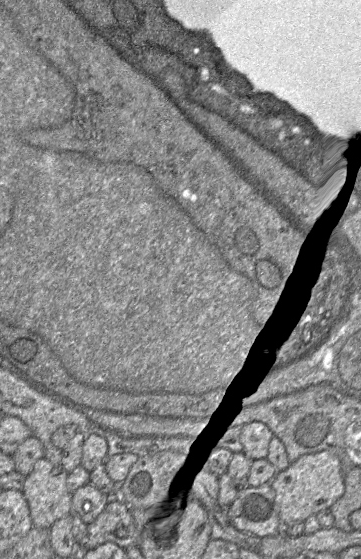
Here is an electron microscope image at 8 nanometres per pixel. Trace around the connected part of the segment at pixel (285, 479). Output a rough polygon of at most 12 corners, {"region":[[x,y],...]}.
{"region":[[328,450],[299,457],[270,485],[282,526],[329,509],[345,491]]}

